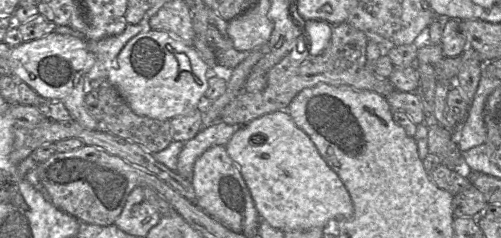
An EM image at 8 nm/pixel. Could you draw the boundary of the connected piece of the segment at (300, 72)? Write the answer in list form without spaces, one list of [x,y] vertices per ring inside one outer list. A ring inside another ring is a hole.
[[[323,21],[323,23],[327,24],[322,29],[322,33],[327,33],[327,36],[324,38],[327,38],[328,45],[321,53],[315,55],[311,54],[309,52],[309,47],[305,47],[305,40],[303,37],[301,38],[301,41],[296,40],[296,43],[290,52],[287,53],[279,63],[277,63],[267,72],[266,88],[258,93],[251,93],[245,90],[241,91],[224,108],[221,121],[229,125],[242,127],[248,124],[250,121],[257,119],[258,117],[265,114],[273,113],[279,110],[288,111],[289,104],[300,91],[305,88],[317,86],[319,84],[348,85],[358,90],[376,92],[384,97],[387,97],[389,94],[396,90],[389,79],[379,77],[374,70],[367,68],[366,51],[368,38],[362,31],[356,29],[347,21],[335,25],[331,25],[325,21]]]

